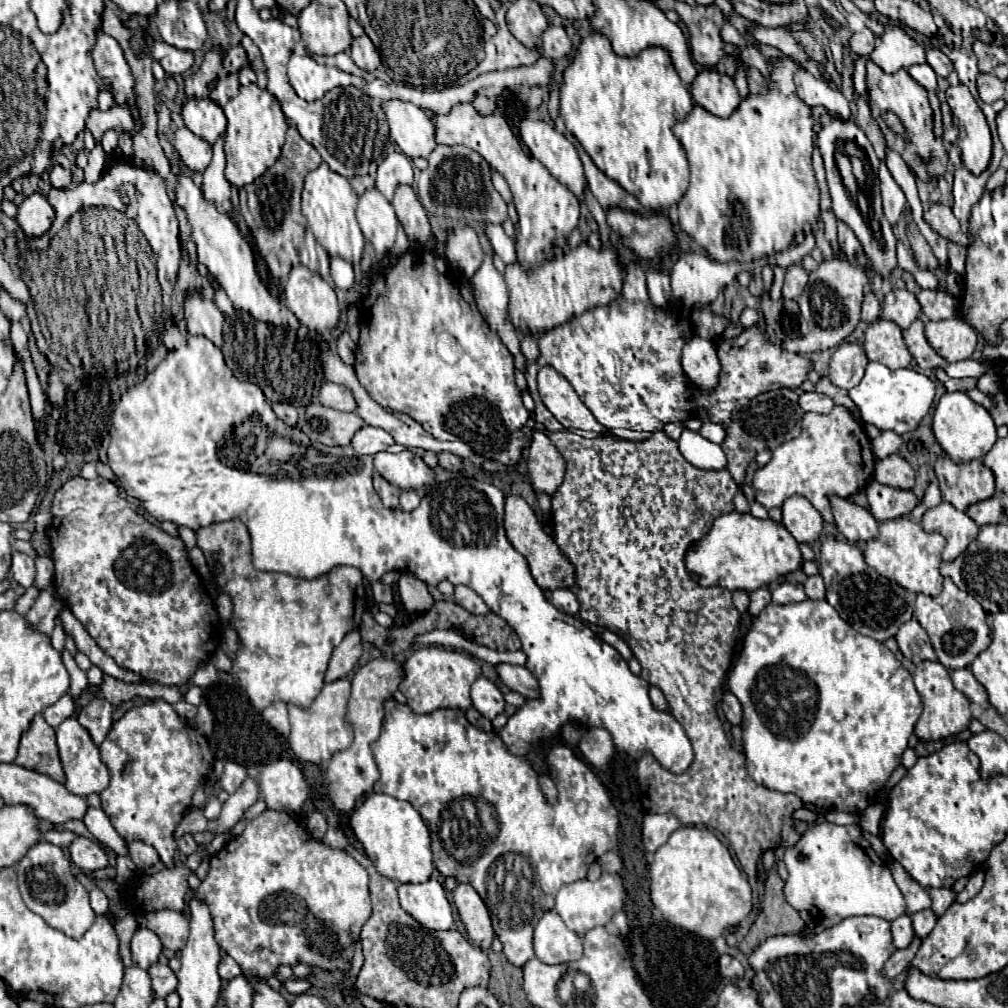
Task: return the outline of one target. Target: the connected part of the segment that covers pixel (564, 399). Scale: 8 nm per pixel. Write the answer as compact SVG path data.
M542 367L538 371L538 393L548 411L566 427L582 431L598 431L604 437L614 437L604 425L600 425L590 409L580 401L574 387L554 367Z

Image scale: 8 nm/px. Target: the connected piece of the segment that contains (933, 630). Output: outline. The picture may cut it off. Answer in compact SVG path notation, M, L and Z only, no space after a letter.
M948 577L944 579L944 589L940 595L928 597L920 593L916 597L914 617L926 629L932 647L938 655L938 661L948 669L970 667L970 663L978 657L978 653L982 653L992 641L992 633L986 623L986 611L982 609L982 605L972 595L958 589Z

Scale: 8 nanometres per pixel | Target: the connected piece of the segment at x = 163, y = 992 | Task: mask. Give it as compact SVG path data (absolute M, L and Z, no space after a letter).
M154 963L148 969L148 973L152 977L152 995L154 997L166 997L168 993L176 991L176 975L168 965Z

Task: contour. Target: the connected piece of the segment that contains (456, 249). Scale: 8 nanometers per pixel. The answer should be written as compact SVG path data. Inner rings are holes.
M456 227L446 233L444 253L450 265L458 267L464 277L472 277L484 261L484 251L472 227Z

